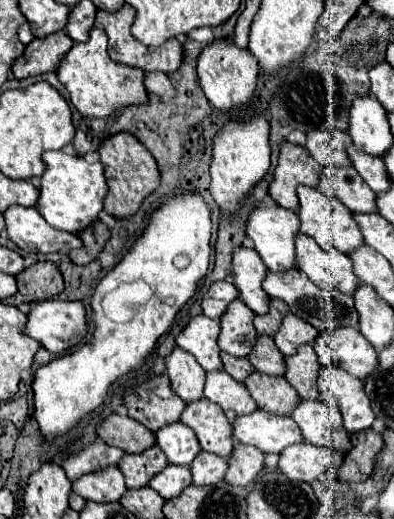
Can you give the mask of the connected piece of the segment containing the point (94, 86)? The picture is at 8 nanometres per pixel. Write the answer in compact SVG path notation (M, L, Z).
M91 29L87 43L75 43L57 69L59 81L67 87L71 103L83 117L107 119L121 107L147 105L149 95L145 89L145 71L115 63L107 53L109 39L103 29Z

